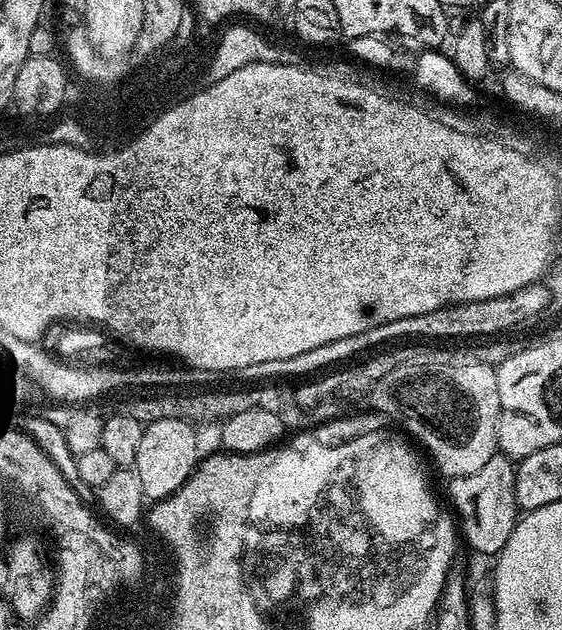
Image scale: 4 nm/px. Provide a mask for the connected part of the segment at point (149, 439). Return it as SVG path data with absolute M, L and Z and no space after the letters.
M172 417L148 422L142 428L139 439L139 451L135 451L132 468L137 474L146 502L161 501L169 497L192 475L197 466L197 433L184 417Z

